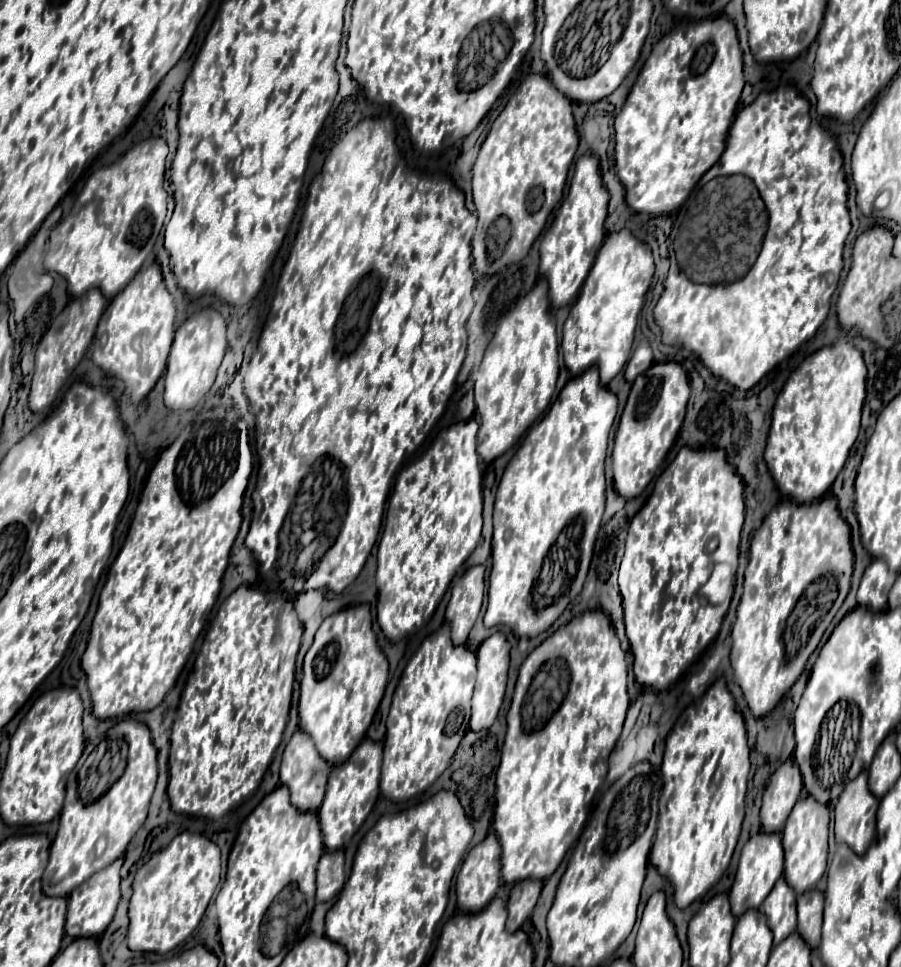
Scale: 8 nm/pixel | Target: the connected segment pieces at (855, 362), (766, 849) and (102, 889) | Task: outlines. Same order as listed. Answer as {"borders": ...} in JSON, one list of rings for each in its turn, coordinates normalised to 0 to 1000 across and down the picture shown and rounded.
{"borders":[[[[940,354],[902,364],[878,385],[860,414],[849,463],[851,484],[869,513],[902,519],[922,505],[953,449],[960,395],[956,362]]],[[[842,860],[831,867],[831,871],[822,879],[820,896],[816,902],[816,912],[809,925],[814,945],[820,947],[825,941],[842,939],[849,927],[856,922],[858,914],[869,906],[869,875],[867,875],[867,862],[865,860]]],[[[130,887],[128,891],[123,891],[121,896],[117,896],[114,900],[105,902],[99,910],[94,910],[92,914],[88,914],[79,925],[77,925],[77,941],[74,941],[74,953],[72,953],[72,964],[79,970],[88,970],[88,968],[112,968],[117,964],[117,960],[121,958],[121,953],[125,951],[125,945],[130,941],[132,929],[134,929],[134,920],[132,920],[132,900],[134,900],[137,887]]]]}

